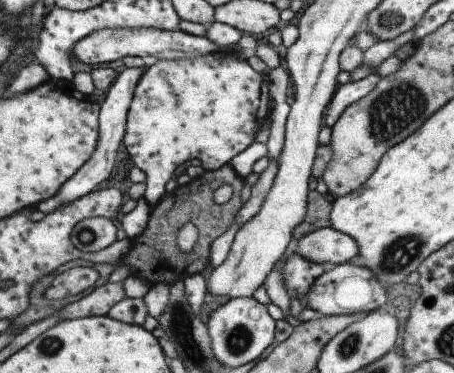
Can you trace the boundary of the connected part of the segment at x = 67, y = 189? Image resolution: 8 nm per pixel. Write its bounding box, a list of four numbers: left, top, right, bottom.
[34,68,144,215]

